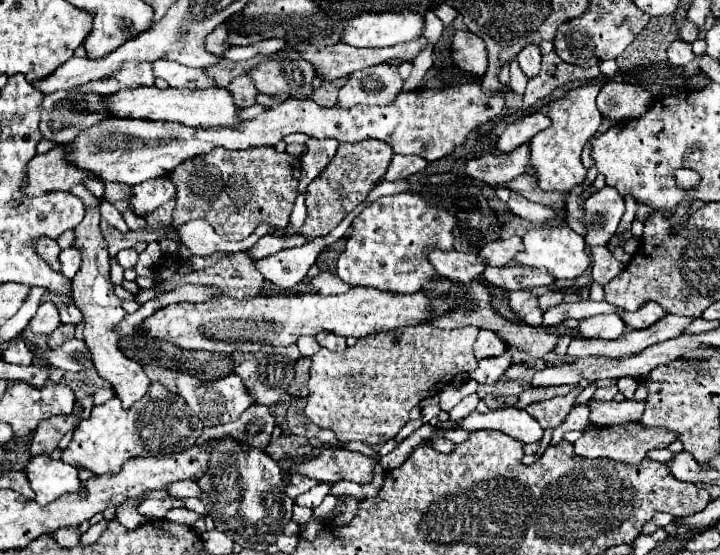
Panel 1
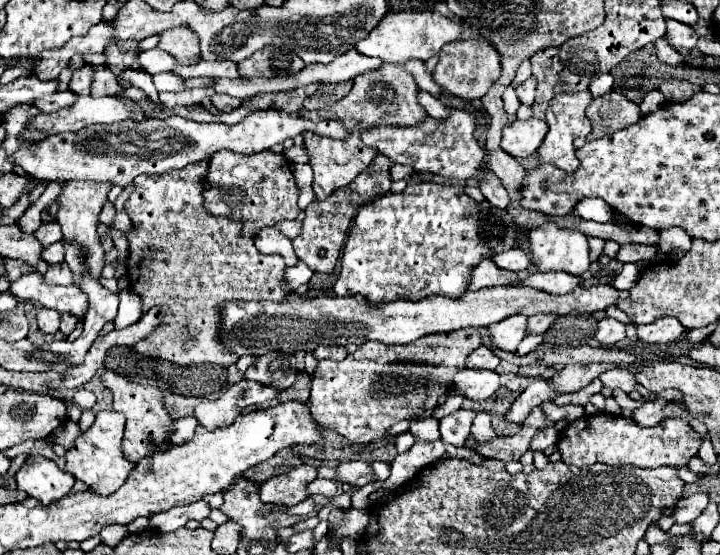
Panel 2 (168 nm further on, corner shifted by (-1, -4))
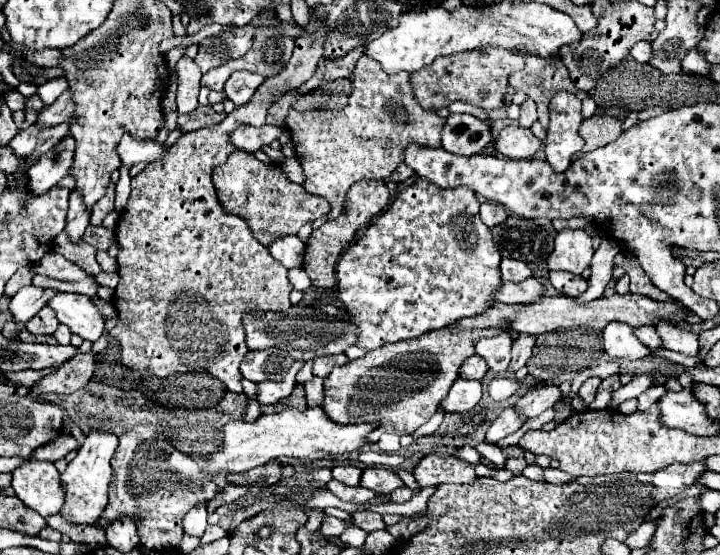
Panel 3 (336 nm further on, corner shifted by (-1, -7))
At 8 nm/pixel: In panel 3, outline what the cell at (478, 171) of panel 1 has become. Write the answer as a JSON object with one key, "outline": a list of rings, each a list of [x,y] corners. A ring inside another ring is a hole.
{"outline":[[[484,203],[484,205],[480,207],[480,217],[482,217],[482,221],[484,221],[488,227],[496,227],[498,223],[506,221],[508,213],[506,213],[506,209],[502,209],[498,203]]]}

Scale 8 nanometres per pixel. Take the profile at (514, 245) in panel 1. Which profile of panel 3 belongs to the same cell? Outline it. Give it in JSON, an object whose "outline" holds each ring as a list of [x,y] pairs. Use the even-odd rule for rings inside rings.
{"outline":[[[504,259],[500,263],[500,271],[502,271],[502,281],[510,281],[510,283],[522,283],[524,279],[532,277],[532,269],[526,263],[520,263],[518,259]]]}

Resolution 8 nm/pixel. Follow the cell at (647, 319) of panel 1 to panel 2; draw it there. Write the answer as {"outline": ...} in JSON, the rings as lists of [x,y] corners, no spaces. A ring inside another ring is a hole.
{"outline":[[[664,316],[650,324],[638,326],[638,338],[642,342],[650,342],[650,344],[670,344],[670,342],[678,340],[678,336],[682,332],[684,332],[682,324],[678,324],[678,320],[674,320],[670,316]]]}

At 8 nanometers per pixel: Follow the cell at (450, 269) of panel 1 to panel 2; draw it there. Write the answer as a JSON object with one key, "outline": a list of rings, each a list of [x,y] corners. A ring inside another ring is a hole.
{"outline":[[[482,260],[482,264],[470,270],[470,290],[478,290],[486,286],[508,286],[518,280],[520,278],[516,272],[502,270],[492,260]]]}

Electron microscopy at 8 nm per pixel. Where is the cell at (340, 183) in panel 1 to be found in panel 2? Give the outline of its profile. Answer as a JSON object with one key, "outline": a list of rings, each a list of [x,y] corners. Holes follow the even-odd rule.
{"outline":[[[378,154],[374,158],[374,164],[366,168],[366,172],[360,172],[358,178],[354,178],[346,188],[340,188],[326,196],[326,200],[314,200],[306,208],[306,218],[302,222],[302,232],[294,238],[294,250],[300,260],[304,260],[314,272],[332,272],[340,254],[340,248],[344,246],[344,238],[348,234],[348,228],[352,226],[354,214],[360,206],[368,204],[370,200],[390,192],[390,158],[384,154]]]}

